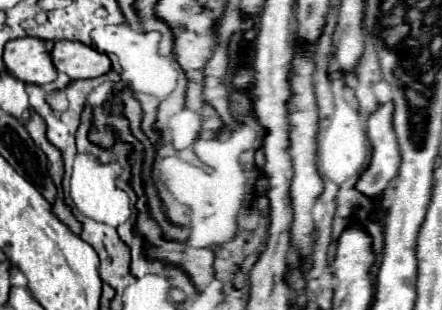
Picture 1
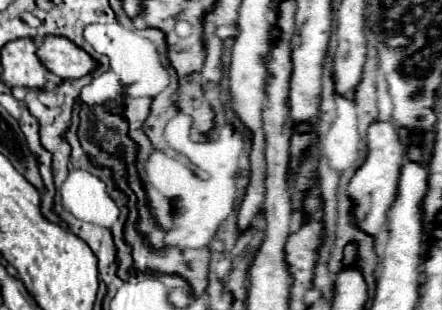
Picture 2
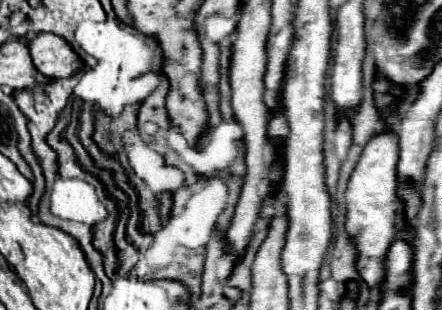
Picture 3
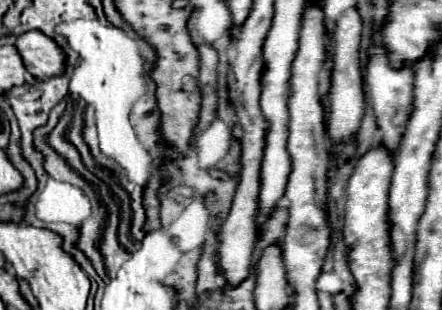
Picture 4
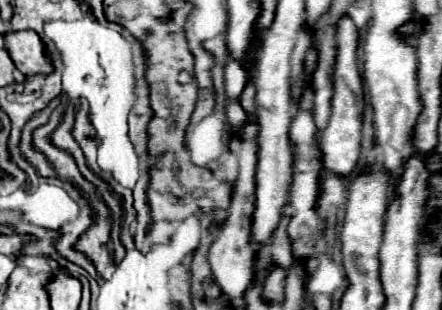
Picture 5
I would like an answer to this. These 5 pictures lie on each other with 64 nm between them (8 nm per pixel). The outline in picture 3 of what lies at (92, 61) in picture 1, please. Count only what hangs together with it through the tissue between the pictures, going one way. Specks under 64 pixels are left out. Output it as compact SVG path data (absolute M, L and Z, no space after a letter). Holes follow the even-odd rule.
M38 34L28 44L32 62L44 76L70 78L84 68L84 60L64 38L56 34Z

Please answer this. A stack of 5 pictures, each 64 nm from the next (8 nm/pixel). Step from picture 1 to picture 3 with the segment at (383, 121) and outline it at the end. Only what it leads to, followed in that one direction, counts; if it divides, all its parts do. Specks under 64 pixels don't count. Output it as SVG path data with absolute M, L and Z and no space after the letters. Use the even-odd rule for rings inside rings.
M392 130L378 132L366 144L346 188L346 230L358 246L358 272L370 288L374 288L384 272L380 260L396 238L396 210L398 210L398 134Z

